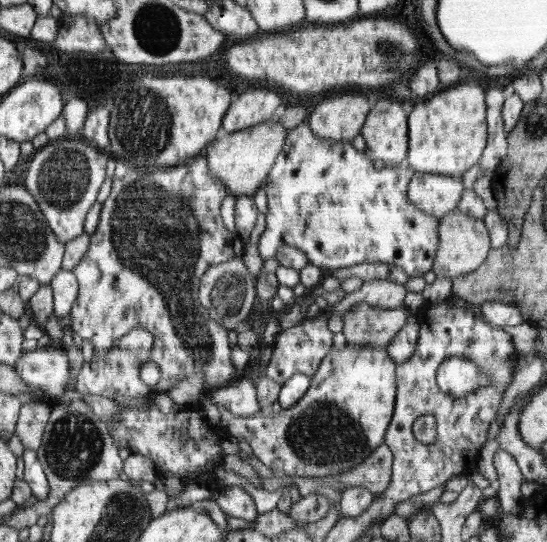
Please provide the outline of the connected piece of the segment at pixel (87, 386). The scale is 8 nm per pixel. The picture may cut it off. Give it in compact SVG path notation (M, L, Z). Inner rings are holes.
M138 326L133 327L130 332L125 333L120 339L119 342L117 343L117 346L114 346L113 348L109 349L109 352L105 356L96 356L92 358L92 361L84 362L82 364L82 368L80 369L80 373L78 373L77 379L76 379L76 384L73 386L73 389L75 389L76 392L74 393L75 399L80 399L80 397L83 397L83 395L101 395L102 397L107 397L108 399L118 399L118 397L124 397L124 399L134 399L134 397L148 397L151 395L151 390L154 390L154 396L155 397L157 391L155 389L151 389L149 386L144 384L144 382L140 379L139 376L139 367L141 366L142 363L149 361L149 355L151 354L151 347L153 346L153 337L150 332L147 332L146 329L144 328L139 328Z

